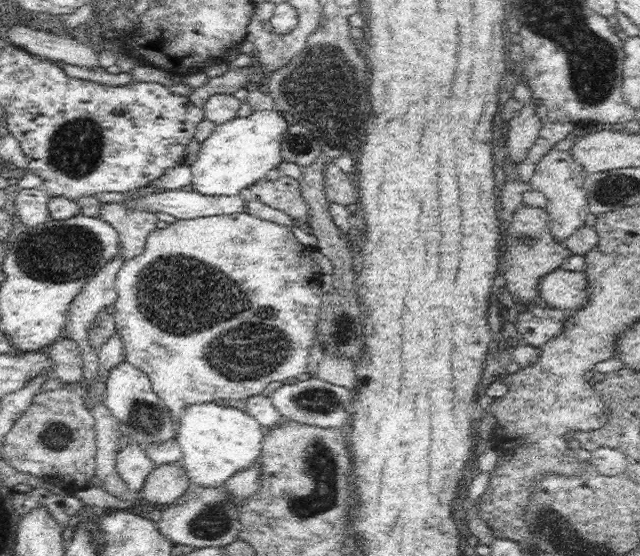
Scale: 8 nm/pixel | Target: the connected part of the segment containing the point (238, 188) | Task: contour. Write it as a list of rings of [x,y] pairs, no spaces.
[[[278,109],[252,111],[244,117],[234,117],[217,125],[201,143],[200,151],[191,165],[191,189],[202,195],[246,194],[248,187],[265,179],[266,173],[283,162],[282,142],[290,123]]]

